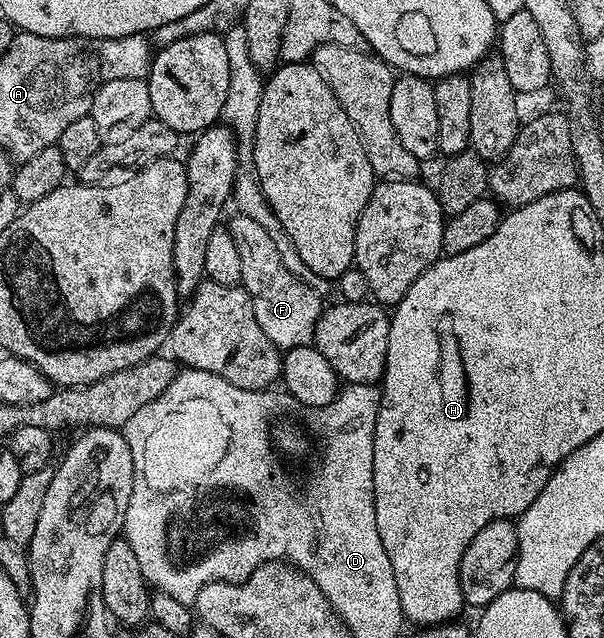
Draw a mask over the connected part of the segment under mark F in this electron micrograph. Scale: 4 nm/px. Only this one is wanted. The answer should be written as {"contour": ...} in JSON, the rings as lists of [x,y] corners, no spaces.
{"contour":[[[235,213],[228,223],[232,240],[236,240],[236,249],[240,252],[240,285],[248,292],[252,308],[256,312],[256,324],[264,328],[264,336],[272,340],[279,351],[309,346],[314,341],[316,324],[324,309],[323,295],[317,294],[308,284],[304,284],[295,274],[284,268],[280,252],[268,232],[256,224],[251,217]]]}

